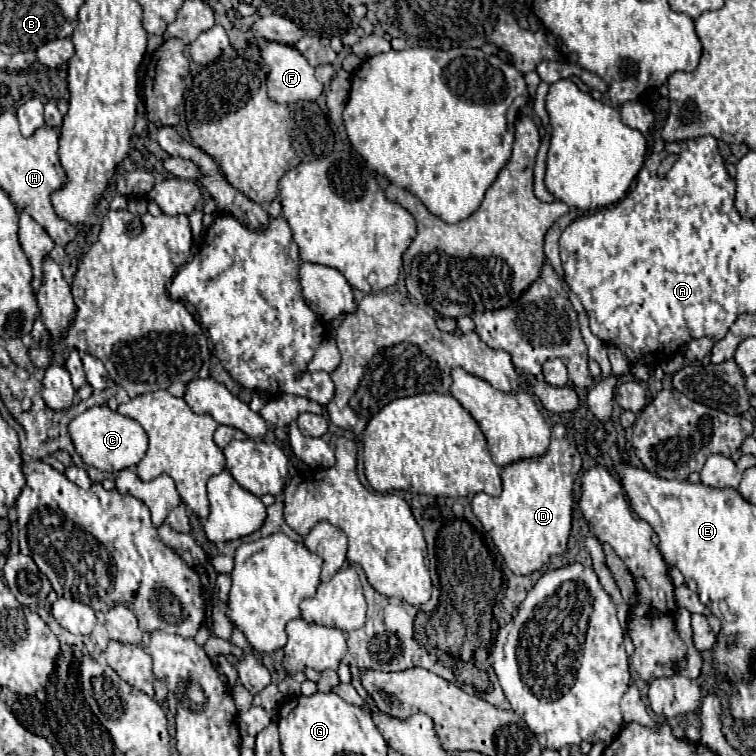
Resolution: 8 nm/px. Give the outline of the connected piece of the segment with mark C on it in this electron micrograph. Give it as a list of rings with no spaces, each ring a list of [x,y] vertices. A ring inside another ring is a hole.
[[[106,404],[92,406],[86,412],[78,414],[70,422],[70,436],[82,460],[106,472],[118,472],[122,468],[136,468],[136,464],[144,458],[148,450],[148,436],[144,428],[136,420],[110,410]]]

